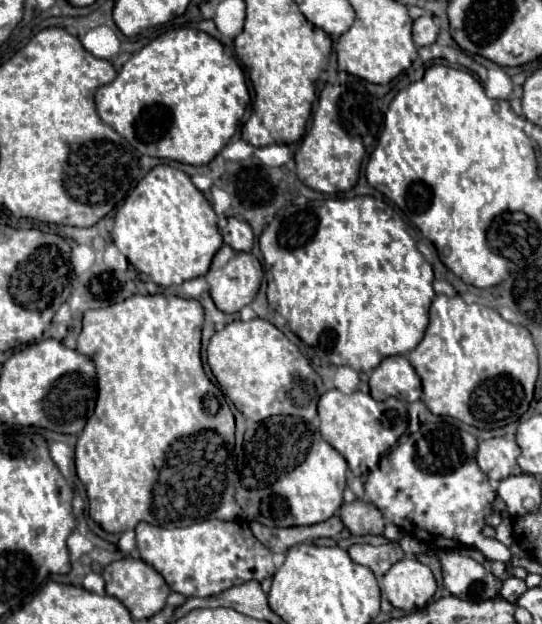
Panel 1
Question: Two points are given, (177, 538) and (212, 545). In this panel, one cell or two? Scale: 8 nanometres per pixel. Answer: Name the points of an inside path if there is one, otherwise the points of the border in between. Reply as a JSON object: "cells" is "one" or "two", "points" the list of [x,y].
{"cells":"one","points":[[179,536],[191,545]]}

